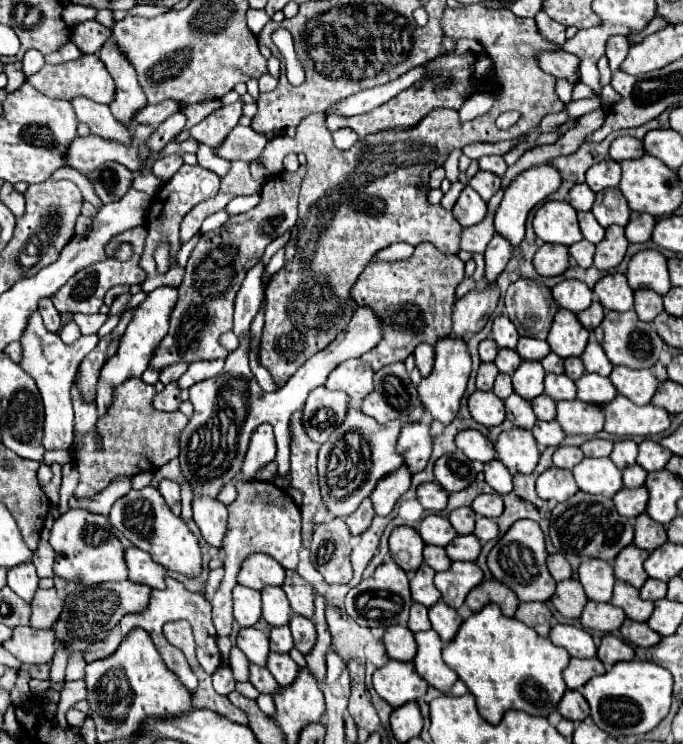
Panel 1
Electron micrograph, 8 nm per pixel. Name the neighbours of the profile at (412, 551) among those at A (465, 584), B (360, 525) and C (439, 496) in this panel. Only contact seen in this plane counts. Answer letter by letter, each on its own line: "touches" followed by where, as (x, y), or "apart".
A: apart
B: apart
C: apart

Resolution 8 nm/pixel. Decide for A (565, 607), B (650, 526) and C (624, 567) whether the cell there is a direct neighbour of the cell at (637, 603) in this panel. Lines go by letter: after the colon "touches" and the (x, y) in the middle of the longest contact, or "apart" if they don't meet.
A: apart
B: apart
C: touches (628, 583)

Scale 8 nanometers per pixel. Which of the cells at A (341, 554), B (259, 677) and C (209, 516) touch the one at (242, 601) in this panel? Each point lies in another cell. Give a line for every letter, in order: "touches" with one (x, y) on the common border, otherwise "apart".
A: apart
B: apart
C: apart

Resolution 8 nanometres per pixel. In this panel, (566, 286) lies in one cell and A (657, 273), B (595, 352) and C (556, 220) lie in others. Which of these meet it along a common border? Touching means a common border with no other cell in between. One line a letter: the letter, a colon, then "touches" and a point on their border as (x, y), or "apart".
A: apart
B: apart
C: apart

